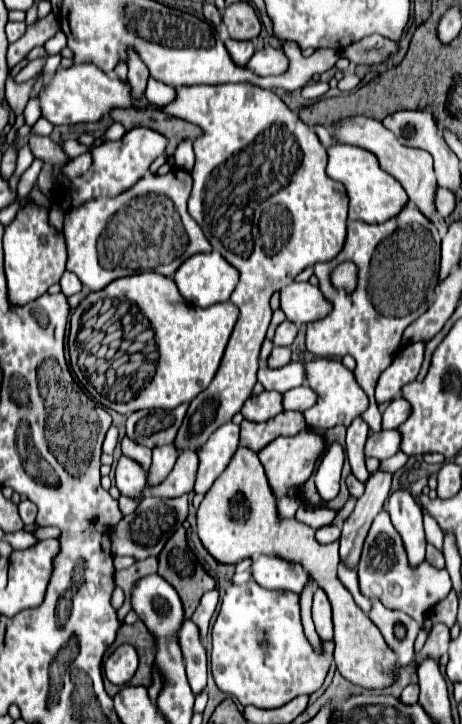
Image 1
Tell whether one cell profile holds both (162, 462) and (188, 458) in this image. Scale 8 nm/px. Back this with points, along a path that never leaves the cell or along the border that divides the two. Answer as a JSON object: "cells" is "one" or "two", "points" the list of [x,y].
{"cells":"two","points":[[149,486],[160,484],[167,477],[167,474],[169,474],[169,472],[171,472],[171,470],[174,468],[177,458],[179,457],[180,451]]}

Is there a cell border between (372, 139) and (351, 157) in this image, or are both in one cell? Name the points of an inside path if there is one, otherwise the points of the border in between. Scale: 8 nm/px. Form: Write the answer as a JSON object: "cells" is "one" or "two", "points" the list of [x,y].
{"cells":"two","points":[[338,143],[356,146],[357,148],[363,148],[363,150],[372,152],[376,156],[379,166],[385,172],[391,174],[391,176]]}

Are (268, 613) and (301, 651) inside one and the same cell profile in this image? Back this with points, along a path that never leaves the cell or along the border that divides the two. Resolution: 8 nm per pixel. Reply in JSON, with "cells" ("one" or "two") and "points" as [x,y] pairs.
{"cells":"one","points":[[280,633]]}

